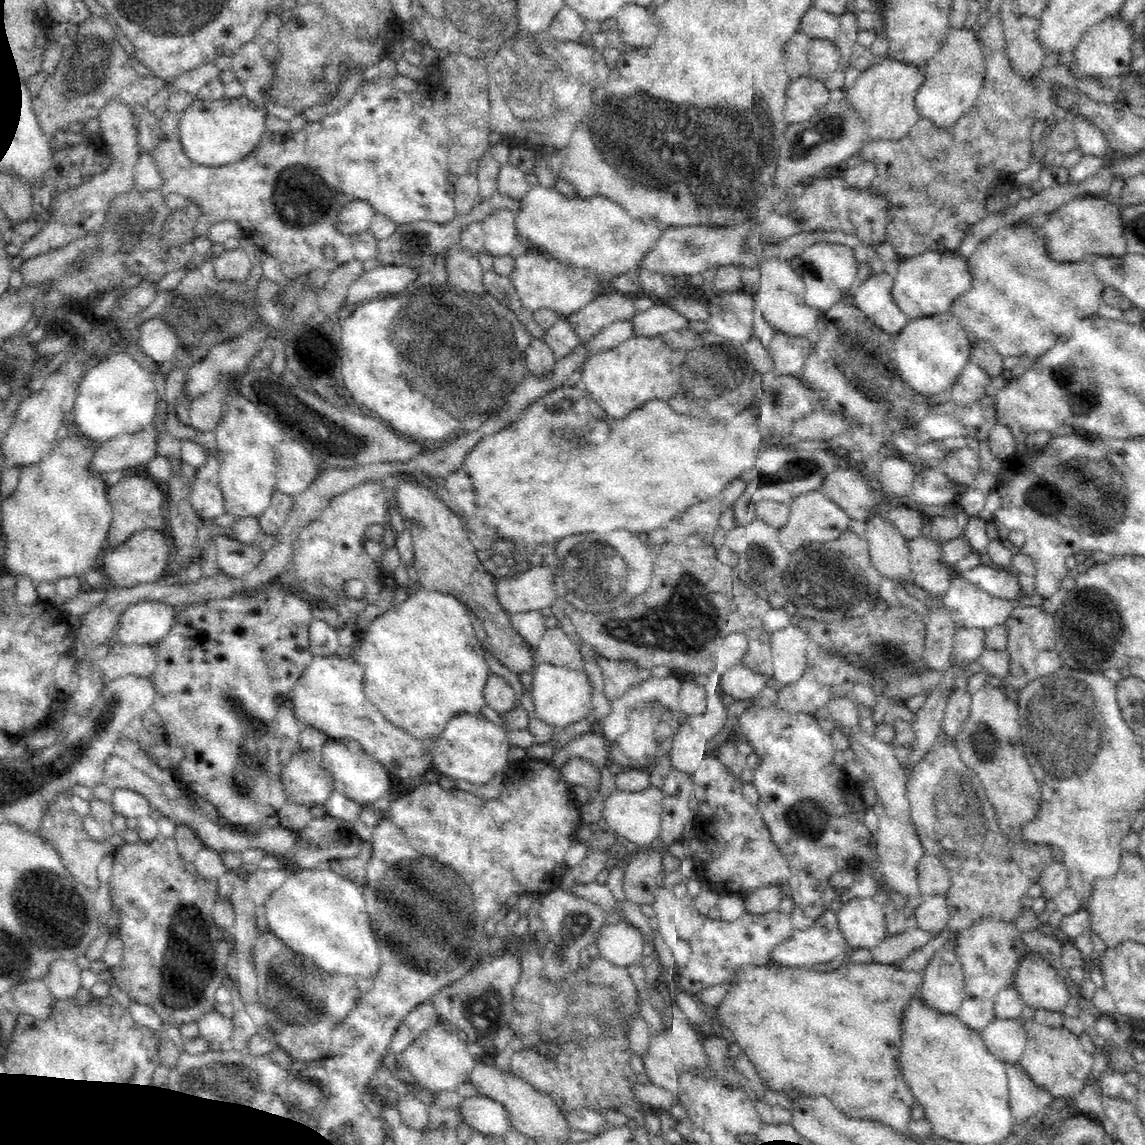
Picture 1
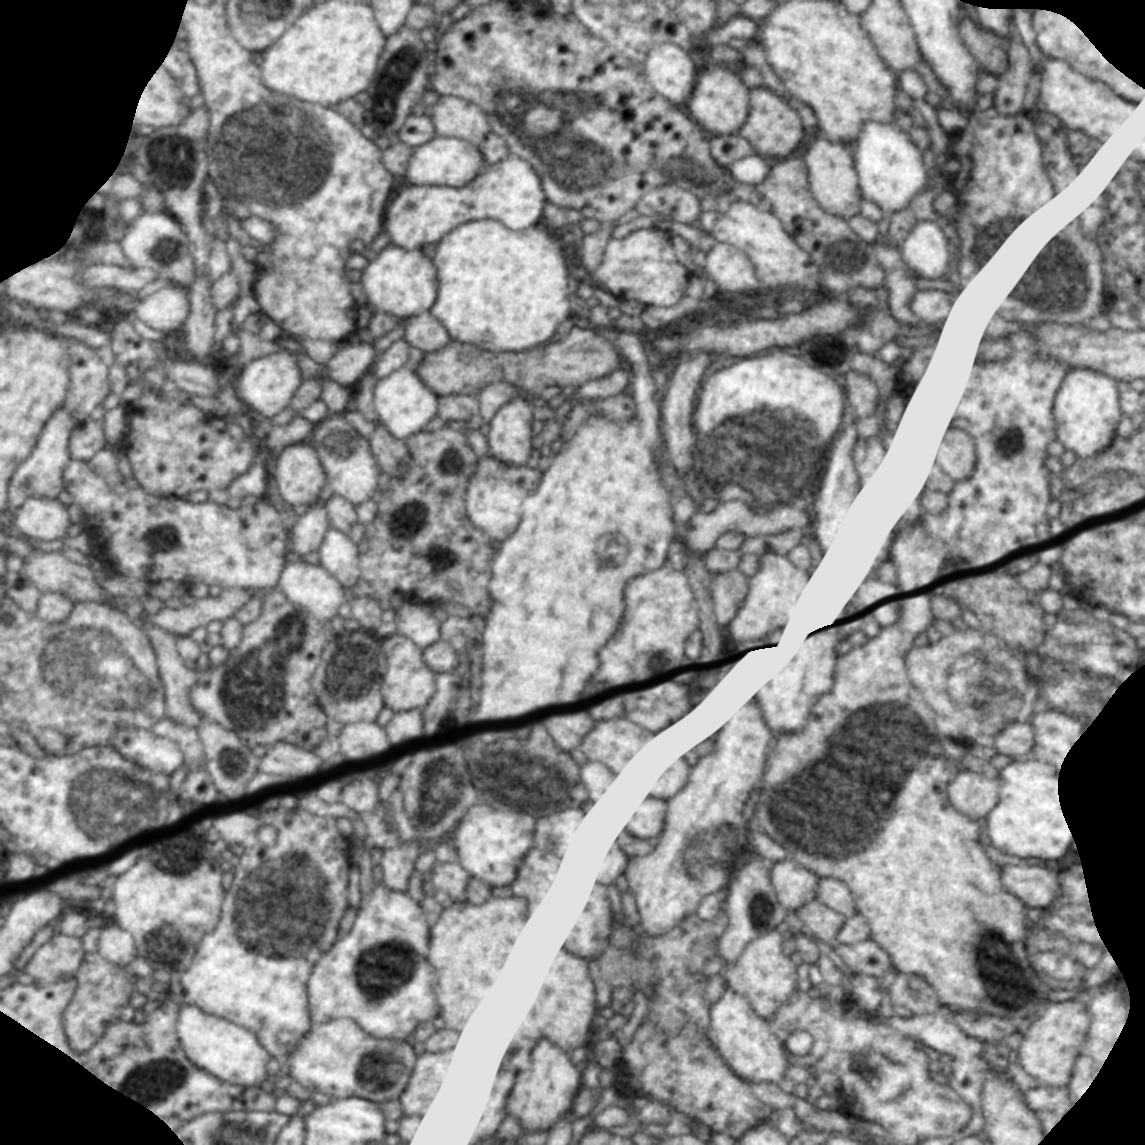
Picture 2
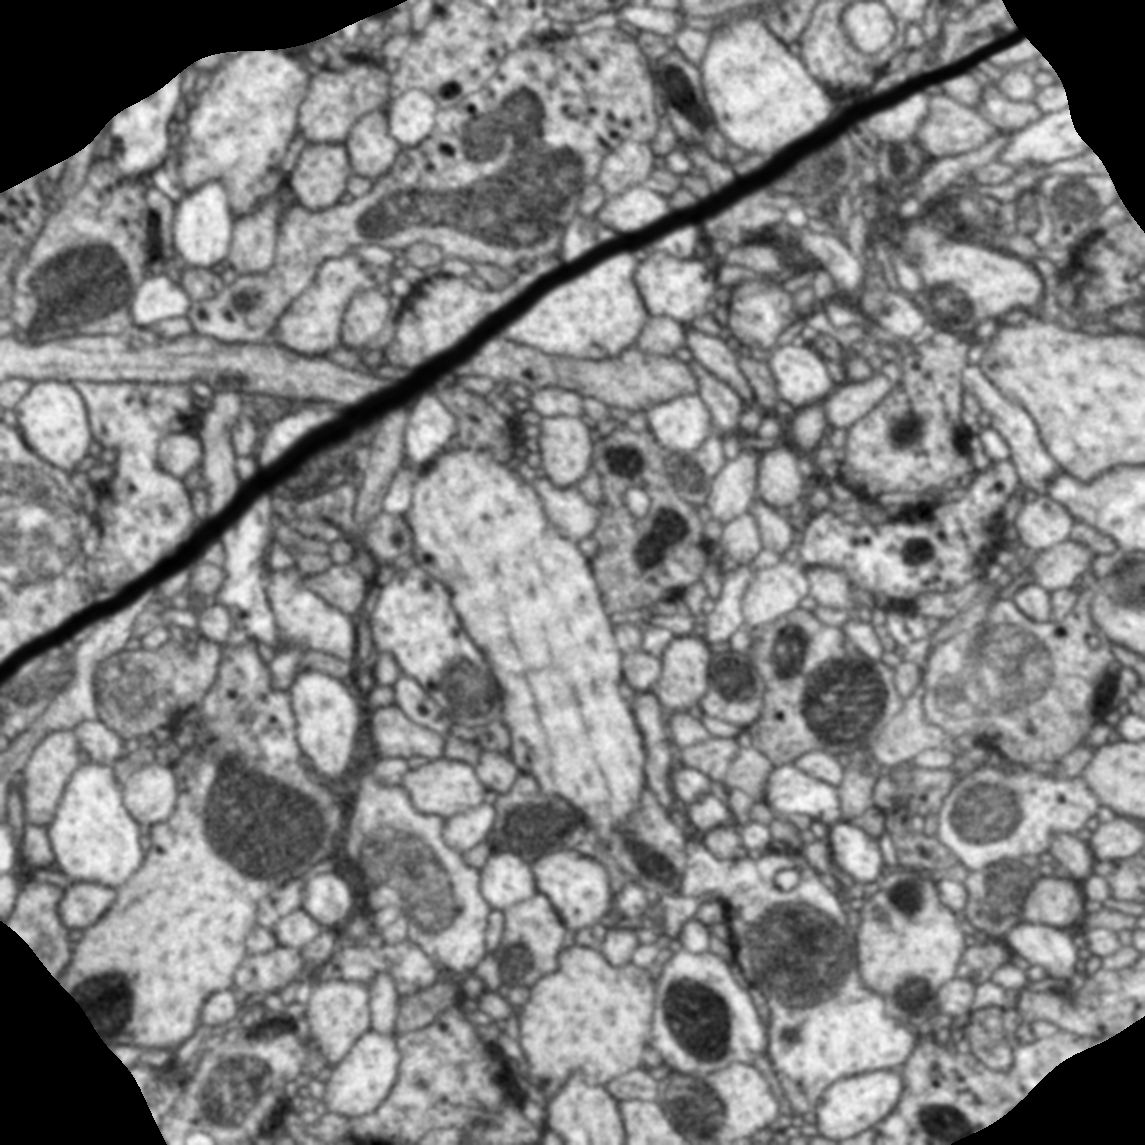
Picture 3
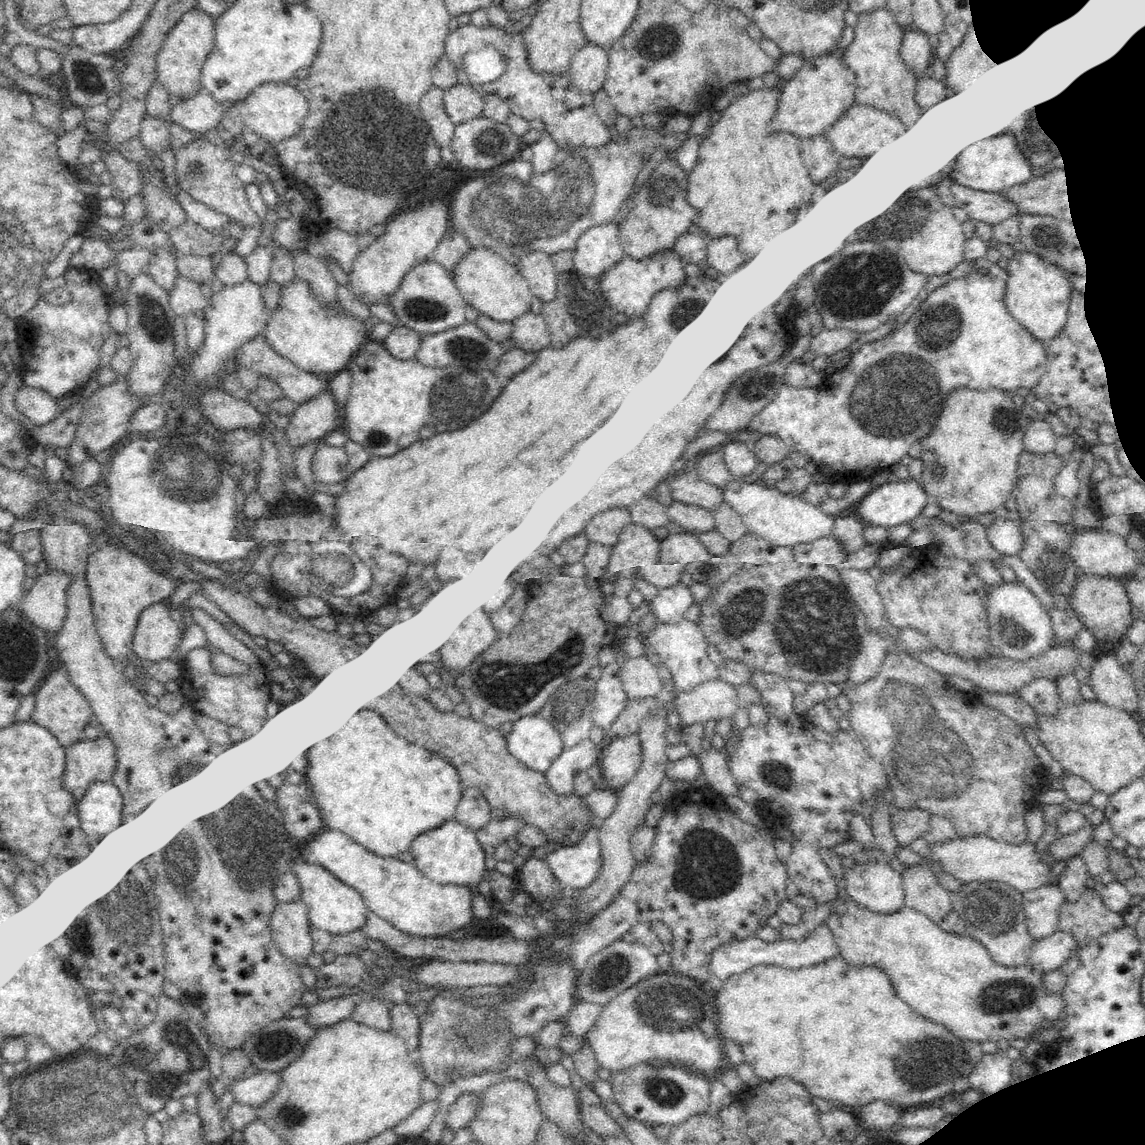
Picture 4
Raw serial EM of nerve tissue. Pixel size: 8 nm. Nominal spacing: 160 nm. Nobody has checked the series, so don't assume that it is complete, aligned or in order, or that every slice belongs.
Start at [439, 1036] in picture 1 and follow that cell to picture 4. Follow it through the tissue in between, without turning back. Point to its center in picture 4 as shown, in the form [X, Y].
[509, 1116]

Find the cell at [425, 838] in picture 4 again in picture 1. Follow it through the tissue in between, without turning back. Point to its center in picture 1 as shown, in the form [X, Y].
[471, 748]

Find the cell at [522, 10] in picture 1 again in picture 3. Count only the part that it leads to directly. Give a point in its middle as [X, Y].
[46, 774]

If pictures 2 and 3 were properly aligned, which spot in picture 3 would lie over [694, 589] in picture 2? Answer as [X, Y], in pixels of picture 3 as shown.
[389, 586]

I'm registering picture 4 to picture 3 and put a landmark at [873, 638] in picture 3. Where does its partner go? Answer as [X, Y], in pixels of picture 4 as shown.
[800, 692]

